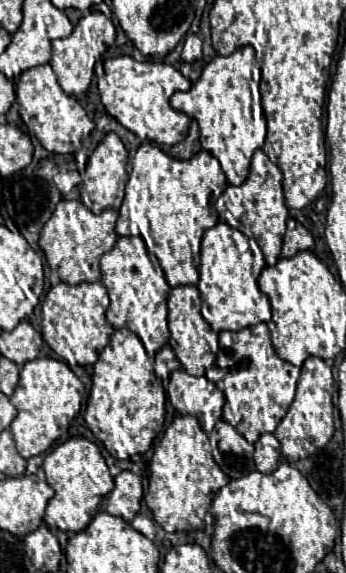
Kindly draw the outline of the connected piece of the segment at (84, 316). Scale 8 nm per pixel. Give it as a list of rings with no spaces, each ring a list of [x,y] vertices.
[[[60,282],[58,286],[52,286],[46,294],[42,302],[42,337],[45,343],[58,354],[62,356],[62,340],[66,342],[68,348],[72,348],[74,356],[76,356],[76,362],[80,366],[86,366],[86,364],[94,364],[102,352],[102,348],[110,342],[110,336],[114,332],[114,328],[106,322],[106,312],[108,308],[108,292],[104,288],[102,282],[94,282],[94,284],[78,284],[78,286],[70,286],[70,284],[64,284]]]

